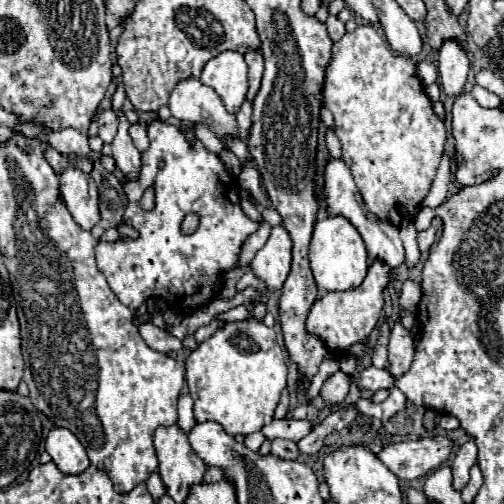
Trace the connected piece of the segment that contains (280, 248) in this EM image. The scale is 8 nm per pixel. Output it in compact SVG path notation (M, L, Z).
M272 227L266 245L256 253L252 271L266 281L268 289L280 289L290 273L292 241L284 227Z

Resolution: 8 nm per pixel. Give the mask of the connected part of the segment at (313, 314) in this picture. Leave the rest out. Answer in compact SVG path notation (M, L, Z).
M370 259L368 275L360 287L356 287L352 291L342 291L342 293L338 293L338 291L328 293L312 305L308 319L306 319L308 331L312 335L320 337L326 343L326 347L336 353L344 351L346 347L350 347L358 341L364 341L370 335L370 331L374 329L374 325L378 323L378 317L380 317L380 311L384 305L382 291L386 289L390 275L392 275L392 269L388 269L388 265L384 265L384 261Z

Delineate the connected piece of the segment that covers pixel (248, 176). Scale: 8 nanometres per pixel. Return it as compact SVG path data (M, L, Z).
M248 157L248 161L240 165L238 181L240 181L242 187L248 187L248 191L252 191L252 195L254 195L254 199L256 199L258 203L262 203L264 207L270 207L270 203L266 201L266 197L264 197L262 191L260 191L260 173L258 173L256 163L254 163L252 157Z

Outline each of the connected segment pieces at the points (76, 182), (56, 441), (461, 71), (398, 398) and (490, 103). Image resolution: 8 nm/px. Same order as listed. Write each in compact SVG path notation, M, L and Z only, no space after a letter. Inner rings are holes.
M66 169L60 175L60 193L74 221L90 231L100 221L98 189L94 179L80 169Z
M52 427L46 437L46 451L50 453L52 461L58 465L62 473L82 473L90 461L86 449L76 439L76 435L64 427Z
M446 39L442 47L438 49L438 53L440 53L438 73L440 73L444 93L460 95L468 77L468 69L470 69L464 45L456 39Z
M390 389L388 393L390 393L388 399L380 405L382 407L382 419L394 417L398 411L402 411L406 407L406 397L400 389Z
M474 85L470 93L472 93L472 97L474 97L482 107L500 107L500 105L502 105L500 97L498 97L498 95L494 95L494 93L490 93L490 91L486 91L484 87Z

